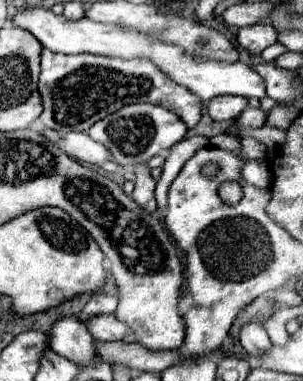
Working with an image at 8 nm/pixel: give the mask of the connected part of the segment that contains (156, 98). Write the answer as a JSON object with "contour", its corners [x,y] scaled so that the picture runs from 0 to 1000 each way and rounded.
{"contour":[[[139,129],[139,192],[132,192],[132,249],[145,265],[145,291],[132,312],[152,333],[185,344],[290,344],[317,318],[343,312],[350,302],[389,291],[409,276],[429,270],[528,270],[535,281],[554,281],[561,291],[581,291],[587,307],[614,312],[620,339],[644,333],[663,310],[667,270],[640,244],[627,244],[614,228],[594,228],[587,218],[561,213],[535,186],[508,176],[502,160],[482,155],[370,155],[370,150],[330,150],[330,144],[205,144],[172,139],[158,129]]]}

